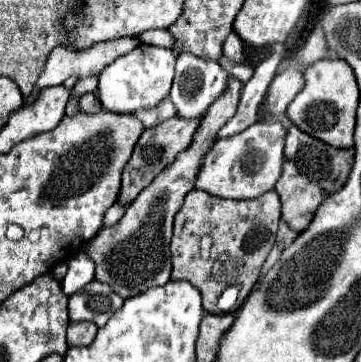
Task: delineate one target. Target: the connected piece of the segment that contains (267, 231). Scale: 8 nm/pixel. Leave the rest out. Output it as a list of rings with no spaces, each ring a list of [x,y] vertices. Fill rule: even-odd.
[[[189,191],[181,211],[175,215],[175,231],[171,241],[171,279],[185,279],[203,295],[203,309],[207,313],[221,313],[217,299],[229,285],[239,285],[239,303],[251,293],[259,279],[261,267],[275,243],[277,225],[281,219],[281,203],[275,191],[267,191],[257,199],[233,201],[209,195],[205,191]],[[203,235],[213,239],[209,259],[201,259],[199,241]]]

